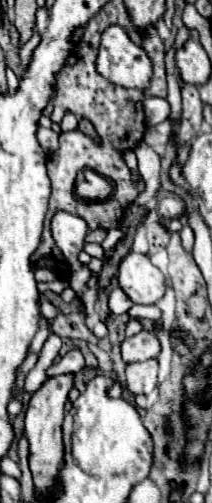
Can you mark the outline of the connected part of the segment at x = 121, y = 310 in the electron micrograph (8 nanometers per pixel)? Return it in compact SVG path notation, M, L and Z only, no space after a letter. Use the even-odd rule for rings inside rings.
M114 288L110 292L110 298L108 298L108 308L112 314L126 314L130 310L132 302L130 298L120 290L120 288Z

